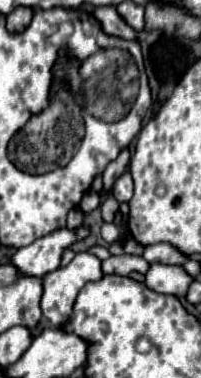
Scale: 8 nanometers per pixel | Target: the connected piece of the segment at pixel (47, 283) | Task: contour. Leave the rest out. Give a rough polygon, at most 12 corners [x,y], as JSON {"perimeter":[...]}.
{"perimeter":[[77,253],[43,277],[41,309],[51,325],[71,323],[87,281],[103,279],[101,259]]}

